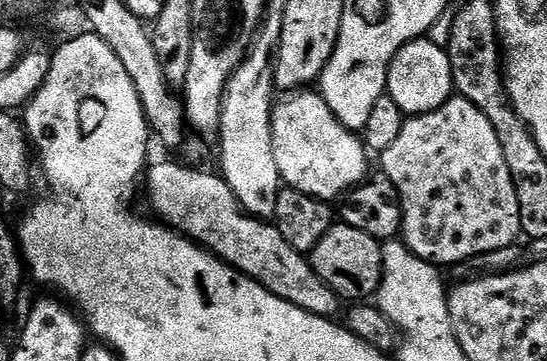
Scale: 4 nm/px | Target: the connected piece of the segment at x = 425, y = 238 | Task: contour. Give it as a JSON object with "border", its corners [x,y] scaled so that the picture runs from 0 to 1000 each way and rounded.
{"border":[[[828,269],[799,305],[777,319],[755,319],[740,327],[735,346],[735,368],[728,368],[728,382],[720,388],[720,402],[706,413],[706,424],[693,432],[691,452],[702,460],[700,493],[718,518],[724,540],[731,551],[731,587],[735,590],[735,668],[764,712],[771,712],[781,729],[793,729],[812,745],[824,745],[837,729],[848,729],[854,717],[865,717],[888,701],[903,701],[910,690],[925,690],[945,670],[943,659],[952,659],[951,634],[951,571],[943,543],[943,518],[936,510],[936,482],[932,479],[925,446],[918,435],[918,407],[903,357],[888,324],[867,288],[839,269]]]}

